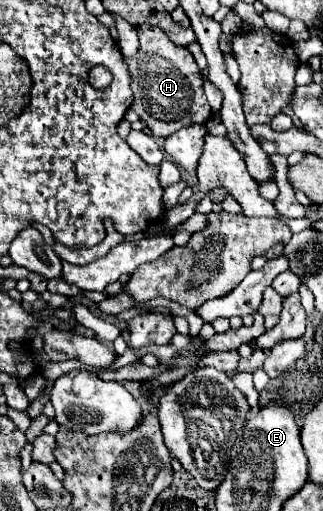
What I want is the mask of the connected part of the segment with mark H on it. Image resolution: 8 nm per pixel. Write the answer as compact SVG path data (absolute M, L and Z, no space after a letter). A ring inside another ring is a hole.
M137 26L137 34L141 42L139 52L131 58L125 58L133 90L131 110L157 138L167 138L175 130L191 124L205 124L211 118L211 106L203 94L201 70L191 52L173 44L167 34L155 26Z

